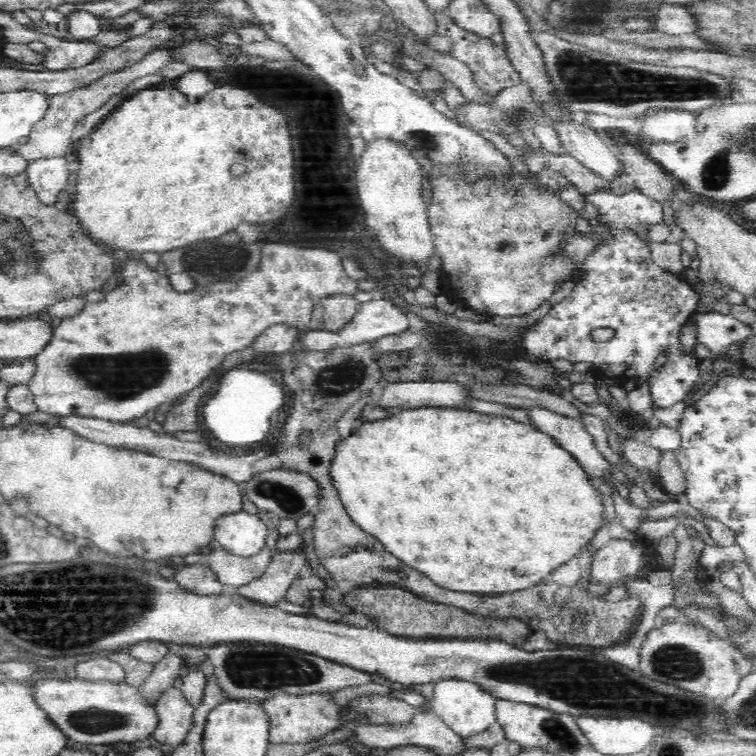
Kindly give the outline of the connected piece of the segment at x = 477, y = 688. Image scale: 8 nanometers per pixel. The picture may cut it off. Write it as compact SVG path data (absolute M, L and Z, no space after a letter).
M450 677L436 681L430 710L434 711L458 734L468 737L485 731L497 721L495 713L497 699L494 695L486 692L481 684L475 683L473 680Z

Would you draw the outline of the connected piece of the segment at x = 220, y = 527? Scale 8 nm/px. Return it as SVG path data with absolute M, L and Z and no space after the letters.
M242 509L219 516L215 520L213 538L227 551L250 556L265 545L268 529L258 515Z

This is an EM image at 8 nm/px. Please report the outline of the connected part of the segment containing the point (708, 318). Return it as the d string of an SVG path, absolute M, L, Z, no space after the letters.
M717 312L700 313L691 319L696 330L696 342L717 356L726 354L729 346L746 340L752 334L750 326Z

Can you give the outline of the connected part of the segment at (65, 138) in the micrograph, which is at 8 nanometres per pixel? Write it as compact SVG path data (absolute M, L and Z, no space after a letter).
M157 49L156 52L149 54L146 58L130 66L130 68L124 68L116 74L108 74L104 76L102 80L90 84L88 88L80 88L80 90L74 90L68 92L68 94L60 94L58 96L51 96L50 98L50 110L46 114L44 120L40 120L32 134L30 134L29 141L26 144L17 145L16 150L20 151L22 156L26 157L29 161L40 160L45 158L58 158L64 157L70 144L72 143L72 133L75 129L76 123L82 120L84 116L96 112L105 102L110 100L111 96L118 94L125 86L128 86L135 78L141 76L148 76L148 74L154 74L155 70L163 64L166 64L169 60L167 58L167 52L165 49Z

